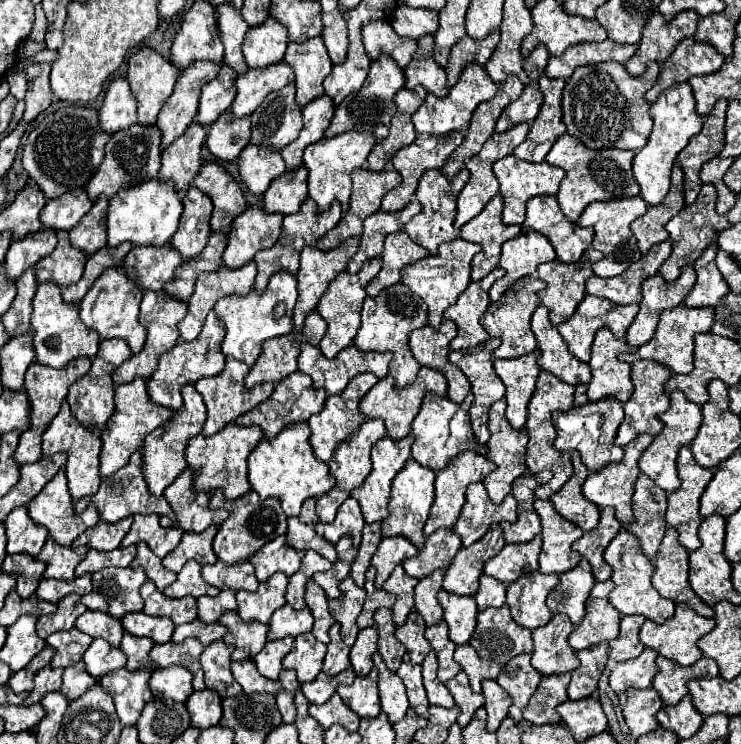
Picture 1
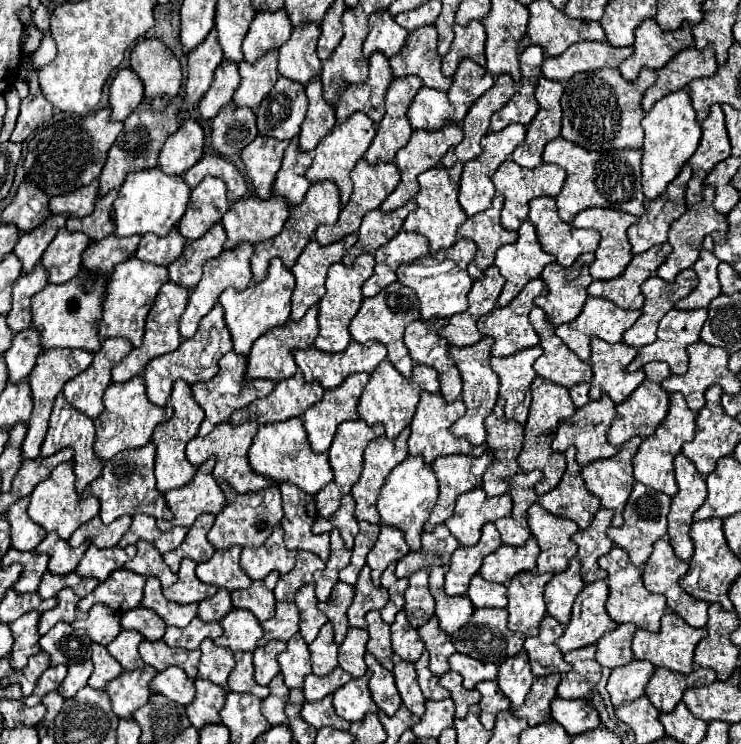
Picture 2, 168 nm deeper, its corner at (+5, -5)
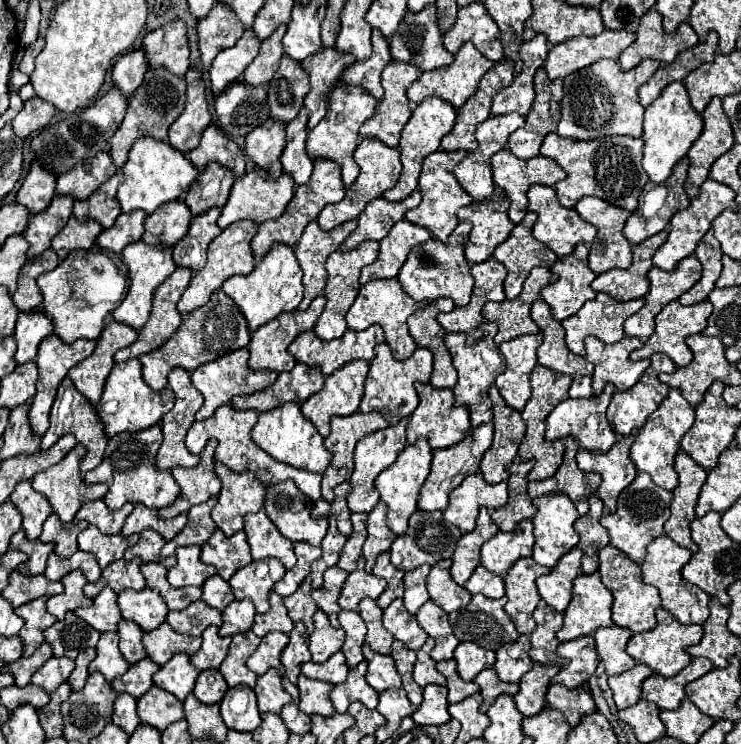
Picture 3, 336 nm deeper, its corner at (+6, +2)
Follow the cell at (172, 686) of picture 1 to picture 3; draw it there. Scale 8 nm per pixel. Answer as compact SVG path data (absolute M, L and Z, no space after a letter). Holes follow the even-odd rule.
M178 653L166 665L160 667L160 671L154 675L154 685L164 687L164 691L184 701L186 695L192 693L198 673L200 671L190 663L190 655Z

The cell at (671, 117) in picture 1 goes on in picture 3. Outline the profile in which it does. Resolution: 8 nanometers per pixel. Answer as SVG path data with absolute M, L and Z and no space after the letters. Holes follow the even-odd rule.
M680 81L666 85L664 91L660 93L660 97L652 105L648 105L646 113L644 113L642 167L648 173L650 181L654 181L654 183L666 181L672 173L672 167L688 153L688 149L698 139L702 129L704 129L704 121L700 117L700 113L696 113L692 109L686 87Z

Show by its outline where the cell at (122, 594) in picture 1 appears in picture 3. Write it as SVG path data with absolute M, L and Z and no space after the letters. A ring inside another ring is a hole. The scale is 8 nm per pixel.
M118 559L114 563L110 563L108 567L102 569L102 577L96 583L88 583L84 587L86 597L96 597L104 587L112 587L116 593L124 591L124 589L144 589L146 587L146 579L140 573L140 559L134 561L126 561L126 559Z

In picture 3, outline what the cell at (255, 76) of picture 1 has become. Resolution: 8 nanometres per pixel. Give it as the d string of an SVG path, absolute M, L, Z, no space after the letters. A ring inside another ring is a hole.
M278 25L278 29L266 41L262 41L260 53L254 57L254 61L244 71L246 83L264 85L274 77L274 73L278 69L278 61L284 55L284 51L282 51L284 33L286 33L286 25Z

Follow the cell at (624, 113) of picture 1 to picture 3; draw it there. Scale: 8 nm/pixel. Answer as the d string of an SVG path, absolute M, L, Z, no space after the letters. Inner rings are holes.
M644 59L630 71L622 71L618 61L596 61L564 79L562 119L558 123L558 135L570 139L596 139L604 135L630 135L642 137L644 107L638 101L638 87L650 79L658 69L658 61Z

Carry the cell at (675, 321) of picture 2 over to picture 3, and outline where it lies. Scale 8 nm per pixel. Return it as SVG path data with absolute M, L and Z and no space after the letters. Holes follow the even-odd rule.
M672 301L668 303L658 315L656 315L656 329L652 333L652 337L644 343L644 347L638 351L638 359L642 357L650 357L654 353L664 353L668 355L678 367L684 367L692 361L692 351L690 347L686 345L686 337L692 335L692 333L702 333L706 329L706 319L710 317L712 313L712 303L710 301L702 301L702 303L696 303L696 305L690 305L690 307L684 307L680 305L678 301Z

